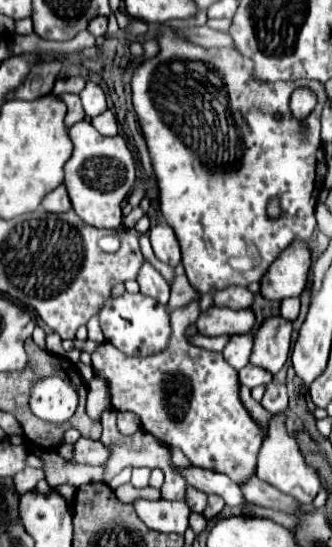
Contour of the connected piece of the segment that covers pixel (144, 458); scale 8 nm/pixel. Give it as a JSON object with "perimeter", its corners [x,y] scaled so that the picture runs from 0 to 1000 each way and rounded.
{"perimeter":[[[325,746],[313,750],[310,759],[304,759],[304,777],[307,777],[307,792],[304,792],[304,810],[328,821],[328,839],[322,839],[322,846],[310,846],[310,854],[316,854],[316,883],[328,883],[328,876],[340,876],[377,850],[389,850],[389,854],[407,854],[407,850],[443,850],[443,854],[479,854],[491,865],[497,865],[497,883],[491,883],[491,890],[485,890],[485,909],[491,912],[551,912],[551,905],[545,905],[545,898],[539,898],[539,872],[533,868],[521,868],[515,876],[515,894],[509,894],[509,901],[503,901],[503,817],[491,814],[491,810],[479,810],[467,799],[455,799],[455,795],[443,795],[443,788],[419,788],[413,795],[370,795],[370,792],[358,792],[358,784],[352,784],[352,751],[340,746]]]}

